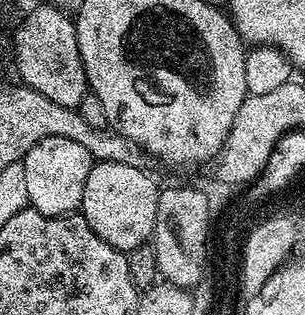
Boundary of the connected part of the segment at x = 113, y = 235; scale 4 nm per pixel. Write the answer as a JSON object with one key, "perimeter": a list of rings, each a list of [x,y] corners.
{"perimeter":[[[99,161],[91,167],[91,171],[87,175],[87,183],[83,183],[83,199],[79,210],[81,216],[87,219],[91,229],[101,239],[124,253],[130,253],[152,238],[157,214],[159,185],[156,185],[147,174],[145,169],[131,167],[127,163]]]}

